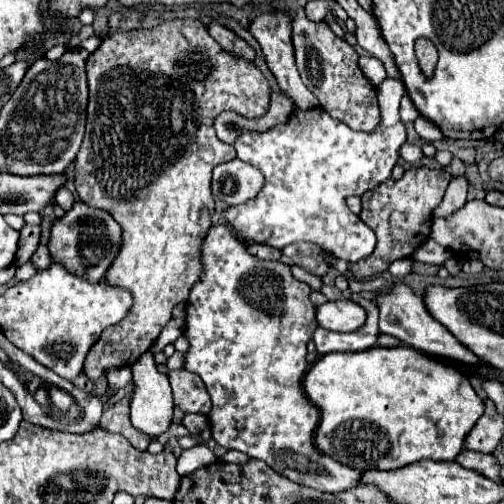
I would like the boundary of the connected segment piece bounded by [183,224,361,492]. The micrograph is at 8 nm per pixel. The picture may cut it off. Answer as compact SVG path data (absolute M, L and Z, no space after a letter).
M219 224L219 226L211 226L207 236L203 238L203 244L201 244L201 266L203 266L203 272L201 272L201 278L195 282L195 286L191 288L191 294L189 294L189 300L187 300L187 324L185 324L185 338L189 340L189 350L185 354L185 364L183 368L201 376L201 380L205 382L207 386L207 392L211 396L211 402L213 402L213 408L209 412L209 420L211 420L211 436L213 440L225 448L225 450L239 450L243 454L247 454L249 458L257 458L257 460L263 460L267 466L271 466L273 470L277 470L277 474L301 484L301 486L309 486L309 488L315 488L315 490L321 490L321 492L343 492L343 490L349 490L353 486L359 484L361 480L361 474L357 474L355 470L349 470L347 466L343 466L341 462L335 462L331 456L327 454L321 454L321 450L317 450L315 446L315 430L319 426L319 410L311 404L311 400L305 396L303 392L303 376L309 368L307 364L307 342L313 338L313 332L317 328L317 318L315 318L315 306L313 302L309 300L309 294L311 294L311 288L305 284L305 282L299 282L293 274L291 274L291 266L287 264L281 264L281 262L261 262L257 260L253 254L249 254L247 250L247 242L239 240L237 234L233 234L233 230L225 224Z

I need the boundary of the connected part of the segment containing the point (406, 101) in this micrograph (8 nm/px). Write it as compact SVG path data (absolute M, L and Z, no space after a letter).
M405 90L405 94L403 94L403 98L401 98L399 114L403 122L413 122L415 118L419 118L417 108L413 106L411 98L407 96L407 90Z

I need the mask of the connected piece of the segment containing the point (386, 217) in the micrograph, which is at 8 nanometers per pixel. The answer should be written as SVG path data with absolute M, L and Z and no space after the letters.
M413 166L403 174L401 180L389 178L381 186L377 186L377 190L363 194L361 196L361 200L363 200L361 220L375 232L377 246L371 256L367 256L355 264L349 264L349 272L359 280L369 278L369 276L379 276L379 274L387 272L391 262L413 256L413 252L431 234L433 210L441 204L449 182L451 182L451 176L445 170Z

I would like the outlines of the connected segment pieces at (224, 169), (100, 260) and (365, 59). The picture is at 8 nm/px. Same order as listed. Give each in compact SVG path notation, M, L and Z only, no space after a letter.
M229 160L213 170L213 196L239 206L255 198L265 186L265 176L255 166L243 160Z
M75 202L75 206L65 212L63 218L53 220L47 246L53 262L63 262L69 272L89 280L103 280L121 250L121 234L121 226L107 210L91 208L85 202Z
M361 56L361 58L359 58L359 68L363 70L363 74L365 74L375 86L379 86L379 84L387 78L385 68L383 68L383 62L377 60L377 58L373 58L373 56Z

